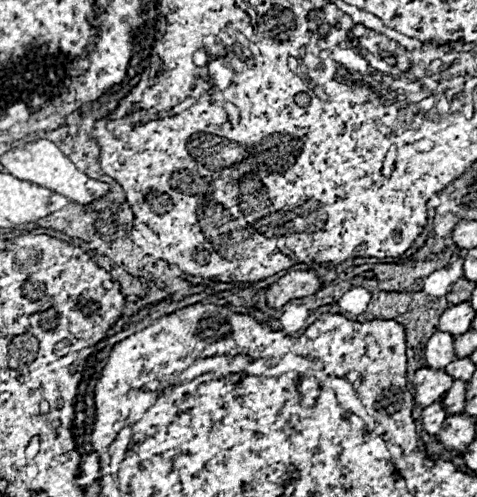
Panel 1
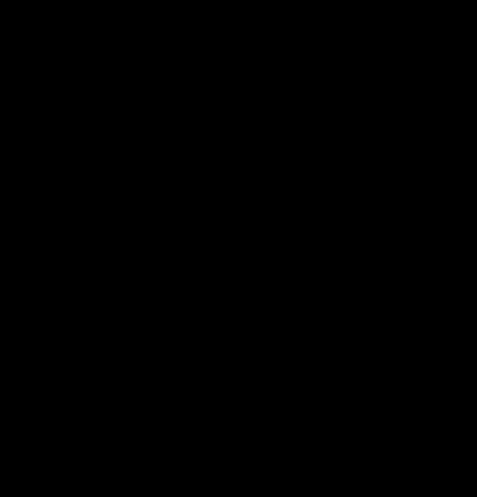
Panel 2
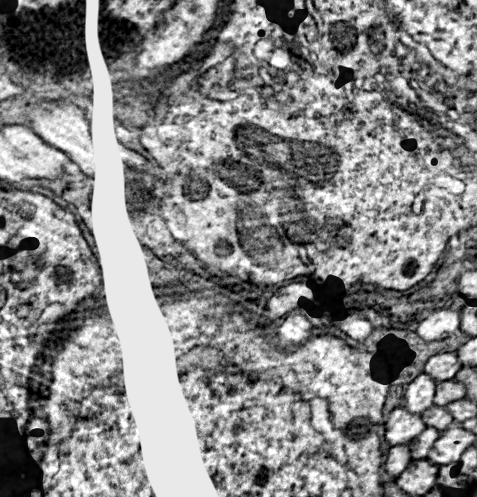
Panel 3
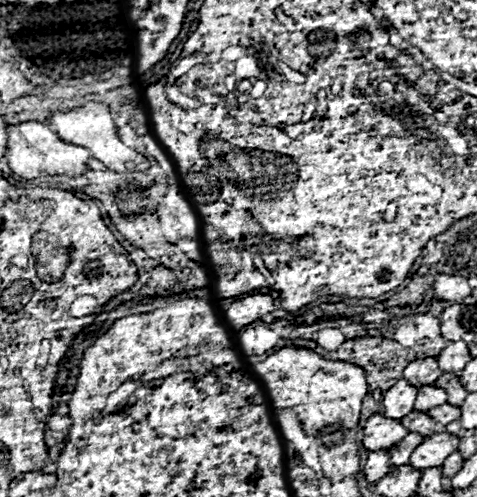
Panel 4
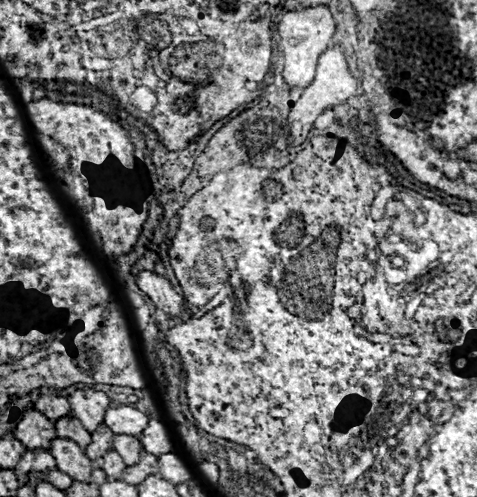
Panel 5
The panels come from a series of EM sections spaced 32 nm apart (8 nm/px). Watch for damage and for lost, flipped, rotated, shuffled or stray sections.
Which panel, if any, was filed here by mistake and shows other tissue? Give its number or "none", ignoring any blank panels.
none

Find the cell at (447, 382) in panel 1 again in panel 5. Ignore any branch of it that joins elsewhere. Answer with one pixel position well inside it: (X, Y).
(89, 406)

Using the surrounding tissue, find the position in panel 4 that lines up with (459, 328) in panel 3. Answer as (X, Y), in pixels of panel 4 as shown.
(440, 333)

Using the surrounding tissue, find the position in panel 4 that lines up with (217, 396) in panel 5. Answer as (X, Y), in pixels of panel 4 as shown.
(362, 271)

